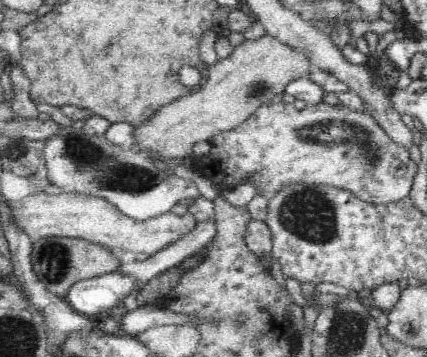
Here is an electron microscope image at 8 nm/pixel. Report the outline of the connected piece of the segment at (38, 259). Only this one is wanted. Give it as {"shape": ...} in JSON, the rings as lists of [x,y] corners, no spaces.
{"shape":[[[41,237],[34,241],[30,261],[32,261],[36,278],[58,297],[64,297],[75,282],[114,273],[114,270],[122,263],[116,255],[104,249],[103,245],[83,238],[68,237]]]}

